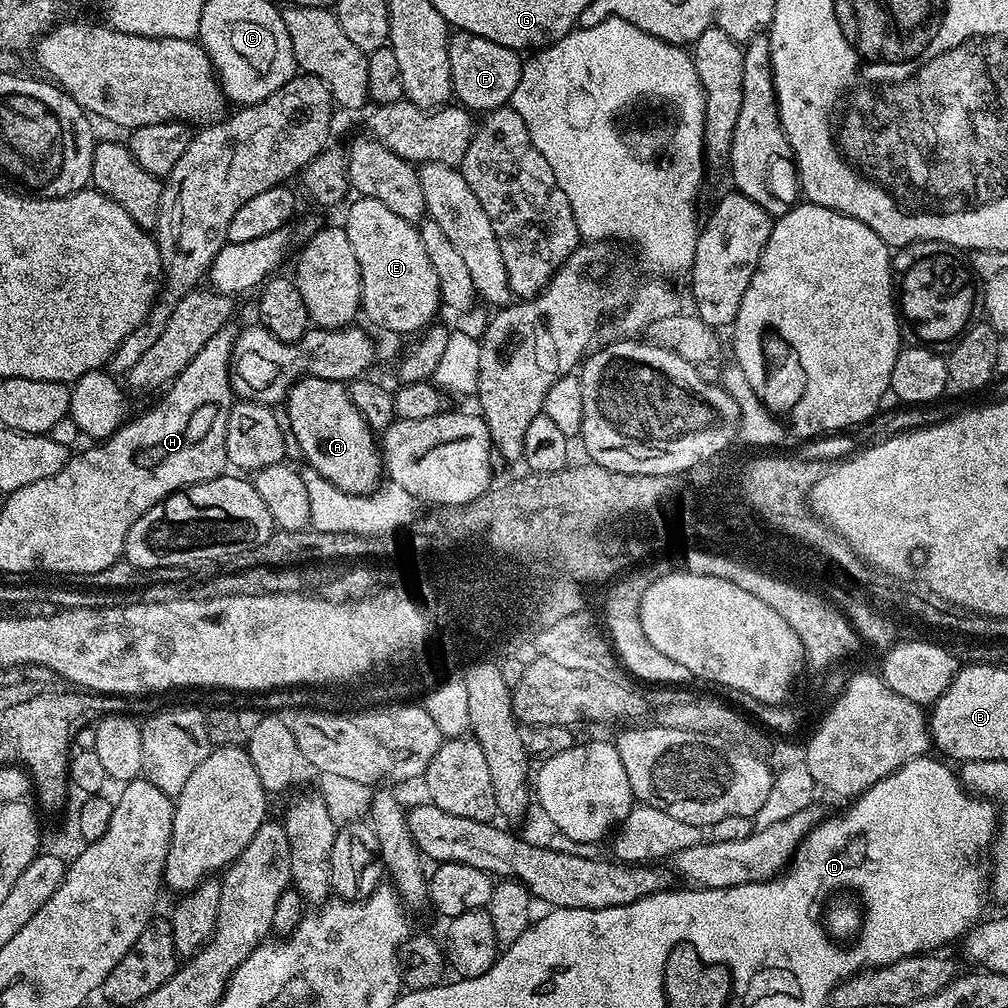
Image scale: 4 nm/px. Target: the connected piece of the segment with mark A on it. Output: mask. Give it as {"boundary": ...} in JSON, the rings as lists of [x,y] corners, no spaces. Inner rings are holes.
{"boundary":[[[313,376],[297,380],[296,385],[288,391],[287,408],[286,424],[290,429],[291,439],[292,436],[296,439],[296,444],[300,447],[301,454],[304,455],[303,463],[307,467],[322,474],[322,478],[326,478],[326,482],[338,486],[338,490],[342,490],[346,494],[371,496],[381,487],[380,476],[382,480],[385,475],[381,445],[378,443],[377,437],[376,440],[372,437],[375,436],[373,429],[369,428],[366,418],[362,418],[358,406],[354,406],[347,387],[341,381],[314,378]]]}

